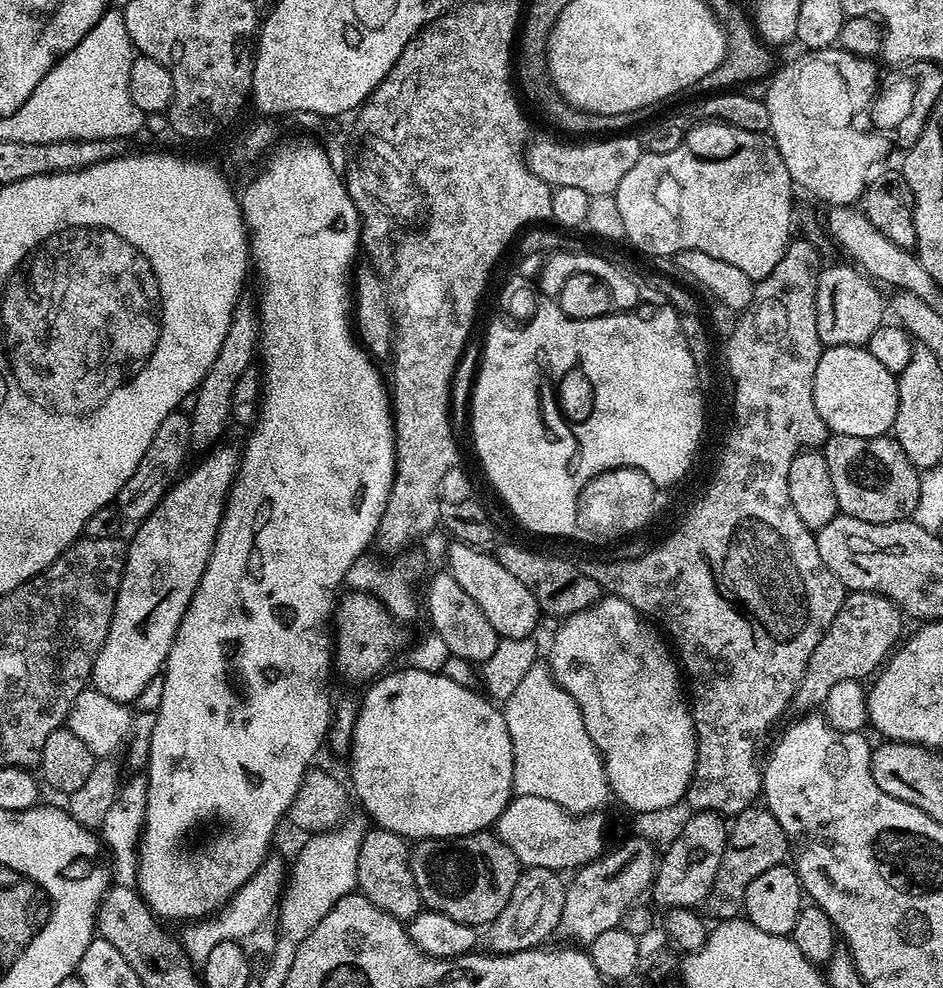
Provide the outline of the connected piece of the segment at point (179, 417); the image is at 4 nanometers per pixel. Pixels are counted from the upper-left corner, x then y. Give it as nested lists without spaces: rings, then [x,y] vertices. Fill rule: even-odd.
[[[177,410],[166,414],[166,419],[158,426],[158,431],[150,441],[150,446],[146,446],[146,454],[142,454],[142,462],[138,462],[138,470],[134,470],[134,474],[128,479],[126,486],[122,486],[122,490],[116,495],[114,507],[125,521],[139,522],[144,520],[160,505],[161,489],[185,467],[184,459],[187,458],[191,448],[192,421],[189,413]]]

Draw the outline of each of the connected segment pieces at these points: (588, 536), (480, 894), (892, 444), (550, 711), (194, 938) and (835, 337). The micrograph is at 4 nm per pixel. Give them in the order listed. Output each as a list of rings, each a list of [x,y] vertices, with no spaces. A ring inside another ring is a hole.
[[[612,464],[612,468],[600,468],[600,472],[592,472],[592,476],[580,484],[580,492],[576,492],[576,508],[572,508],[574,525],[568,528],[571,537],[586,544],[606,544],[620,536],[640,531],[653,520],[656,509],[662,509],[669,502],[671,492],[679,481],[673,477],[668,483],[655,485],[644,464]]]
[[[491,831],[475,832],[446,840],[422,840],[411,849],[412,873],[420,891],[420,903],[425,909],[441,912],[463,924],[488,926],[496,920],[510,902],[515,883],[522,871],[516,855]]]
[[[829,435],[822,445],[826,466],[830,466],[830,482],[834,482],[834,498],[838,498],[840,512],[871,524],[889,524],[907,520],[918,506],[921,473],[906,458],[902,446],[891,435],[874,438]]]
[[[537,662],[530,666],[522,682],[518,683],[508,700],[503,701],[502,711],[514,750],[512,790],[515,795],[534,794],[534,798],[550,798],[550,802],[558,802],[558,806],[573,814],[594,812],[605,807],[603,804],[610,800],[610,789],[600,751],[594,746],[590,734],[586,734],[586,722],[582,722],[582,714],[574,698],[570,698],[570,694],[557,684],[547,663]]]
[[[270,854],[264,860],[259,870],[236,892],[228,904],[219,913],[217,918],[206,918],[202,921],[189,923],[180,934],[181,944],[189,959],[195,965],[203,965],[209,956],[210,951],[219,942],[234,940],[242,942],[246,937],[252,935],[267,920],[268,916],[275,911],[279,899],[283,893],[283,886],[286,882],[286,862]]]
[[[844,264],[825,267],[818,278],[818,338],[821,344],[830,348],[867,345],[870,334],[886,320],[886,300],[884,296],[880,297],[880,288],[859,267],[850,267]]]

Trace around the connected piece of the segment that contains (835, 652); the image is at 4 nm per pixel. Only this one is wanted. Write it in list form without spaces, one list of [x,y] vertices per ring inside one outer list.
[[[849,591],[822,642],[818,642],[814,654],[810,654],[810,662],[806,662],[804,677],[796,685],[795,707],[804,708],[800,710],[819,709],[838,682],[855,680],[858,674],[871,677],[897,647],[900,631],[904,628],[903,619],[901,609],[887,596],[879,596],[877,592]]]

